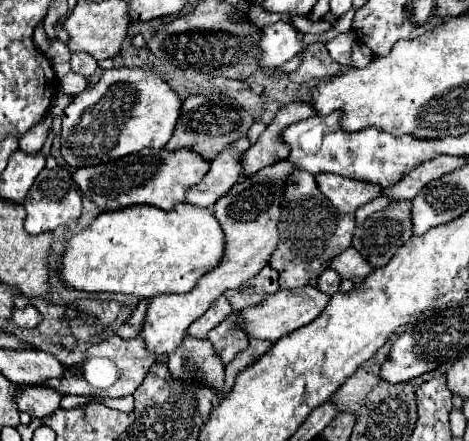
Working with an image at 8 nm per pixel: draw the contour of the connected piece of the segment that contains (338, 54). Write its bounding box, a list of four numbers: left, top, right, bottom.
[327,32,355,68]

